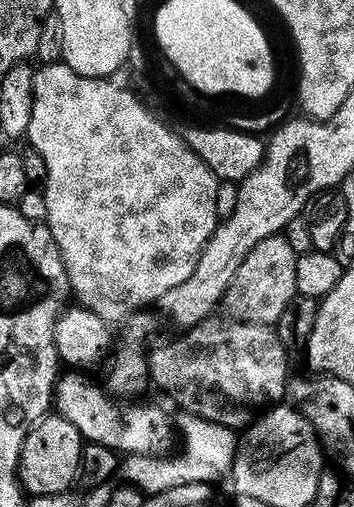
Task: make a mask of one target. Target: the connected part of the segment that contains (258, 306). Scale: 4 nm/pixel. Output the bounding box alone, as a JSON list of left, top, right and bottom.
[222,233,297,325]

